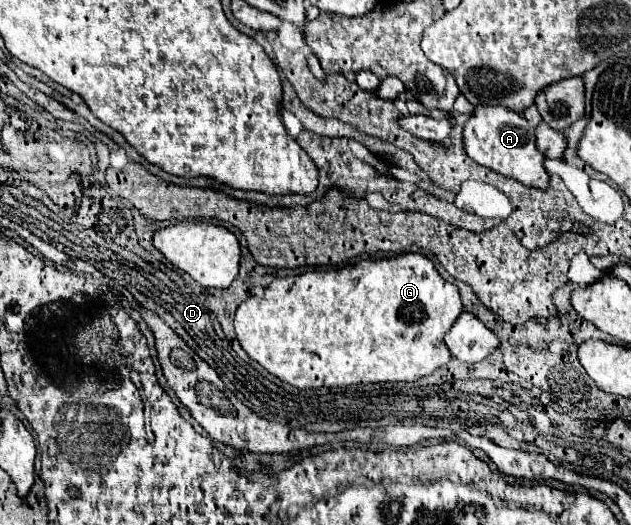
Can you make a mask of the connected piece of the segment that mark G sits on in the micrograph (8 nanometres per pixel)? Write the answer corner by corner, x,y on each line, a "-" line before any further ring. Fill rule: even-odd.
418,253
392,259
362,261
328,271
308,271
274,279
264,297
240,303
234,329
242,349
268,373
299,389
340,387
358,383
416,381
432,375
452,359
442,337
464,311
456,285
444,281
434,263

